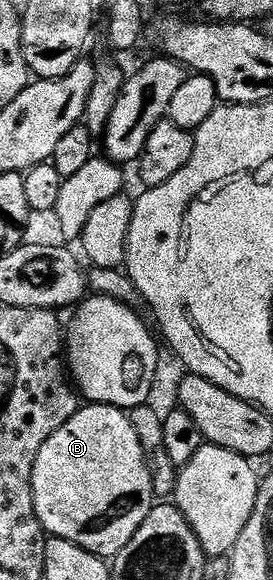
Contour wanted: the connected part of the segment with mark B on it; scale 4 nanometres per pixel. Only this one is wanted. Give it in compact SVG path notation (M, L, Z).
M101 403L81 406L38 449L32 496L38 521L49 536L74 541L105 561L122 553L154 506L150 469L127 414Z

